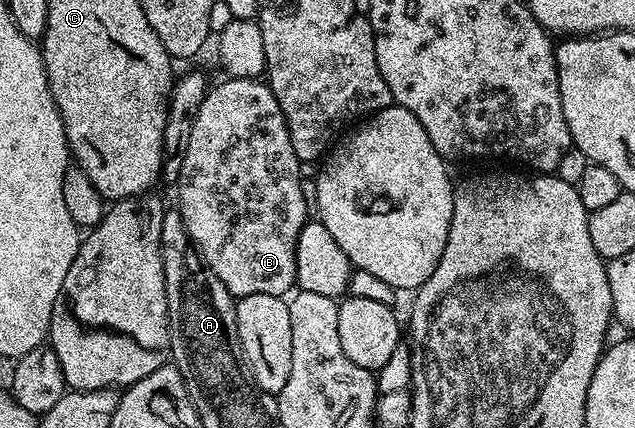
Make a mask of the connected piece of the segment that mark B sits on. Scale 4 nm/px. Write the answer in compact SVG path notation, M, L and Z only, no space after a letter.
M229 77L224 80L219 82L214 89L212 86L206 92L203 103L199 107L199 115L195 115L195 128L191 130L191 140L187 142L187 155L183 155L183 163L179 167L179 175L175 182L177 201L181 204L179 212L187 227L187 235L193 248L197 250L198 255L205 262L205 266L217 276L219 283L223 283L223 287L227 287L227 291L234 299L240 299L247 295L285 297L297 283L297 264L295 263L297 240L301 234L301 228L305 226L311 213L310 206L309 209L305 206L305 189L301 186L303 165L297 160L295 147L291 147L291 135L287 131L285 116L279 107L279 99L275 99L271 87L264 80L252 77Z

